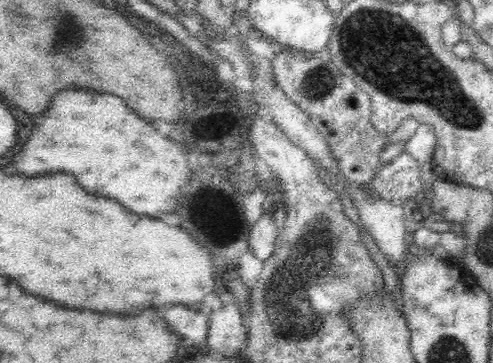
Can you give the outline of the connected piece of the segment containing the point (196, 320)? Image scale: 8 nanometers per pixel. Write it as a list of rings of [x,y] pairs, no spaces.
[[[170,306],[163,313],[163,320],[176,332],[185,344],[190,346],[197,344],[205,345],[208,328],[209,316],[197,311],[195,308],[184,306]]]

